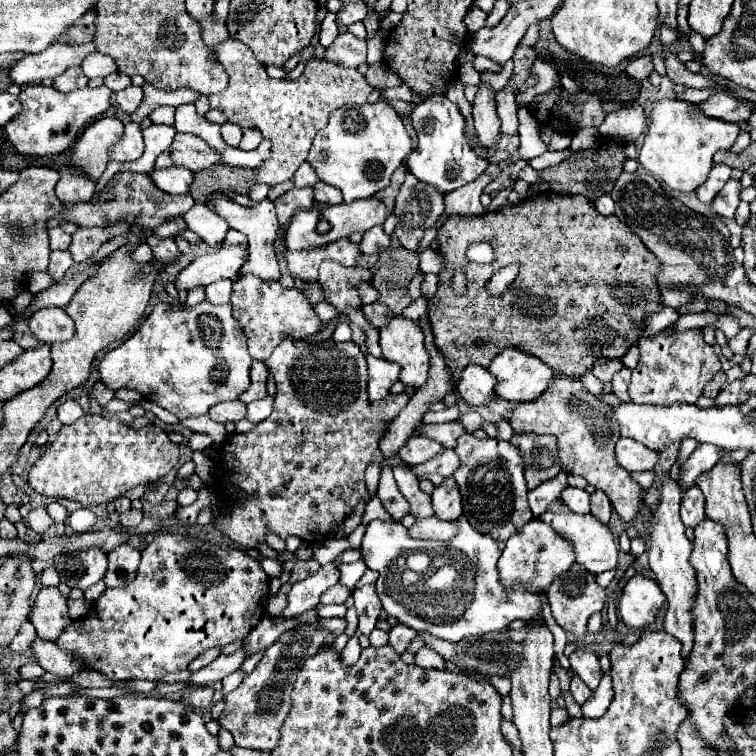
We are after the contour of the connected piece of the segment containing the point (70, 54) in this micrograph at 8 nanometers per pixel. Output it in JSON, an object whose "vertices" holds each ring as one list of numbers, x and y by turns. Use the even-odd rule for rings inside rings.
{"vertices":[[53,43,37,55,27,55,11,67,11,81,17,85,41,83,47,77,57,77,69,67,79,67,83,59,95,51,93,43,65,45]]}

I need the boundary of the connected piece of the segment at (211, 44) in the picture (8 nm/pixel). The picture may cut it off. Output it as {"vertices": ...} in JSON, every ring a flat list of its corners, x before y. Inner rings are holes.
{"vertices":[[207,15,199,23,201,23,201,29,203,29,203,41,205,41,205,45,211,51,211,59,215,59,215,47,217,47,217,43,223,43,225,39,229,39,225,21,217,21,213,15]]}

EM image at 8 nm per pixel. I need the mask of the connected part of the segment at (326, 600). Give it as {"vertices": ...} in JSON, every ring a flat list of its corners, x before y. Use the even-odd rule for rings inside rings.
{"vertices":[[337,583,335,587,327,589,327,591,325,591,323,595,321,595,321,601,319,601,319,605,331,605,331,603,345,603,345,601,347,601,347,597,349,597,351,593,353,593,351,589,347,589,345,585]]}

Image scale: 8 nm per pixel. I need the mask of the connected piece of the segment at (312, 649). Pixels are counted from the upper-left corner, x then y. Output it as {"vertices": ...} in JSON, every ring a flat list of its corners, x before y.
{"vertices":[[319,619,319,623,311,625,297,625,295,629,283,633,265,653,265,657,257,663,257,667,243,679,243,683,227,693,225,709,219,717,219,723,223,729,227,729,237,747,245,749,259,749,259,751,273,751,277,747,277,739,281,737,279,729,285,721,285,715,291,707,291,691,293,691,293,679,297,679,297,667,305,663,305,659,313,657,321,647,327,633,341,635,345,633,347,621,345,619]]}

